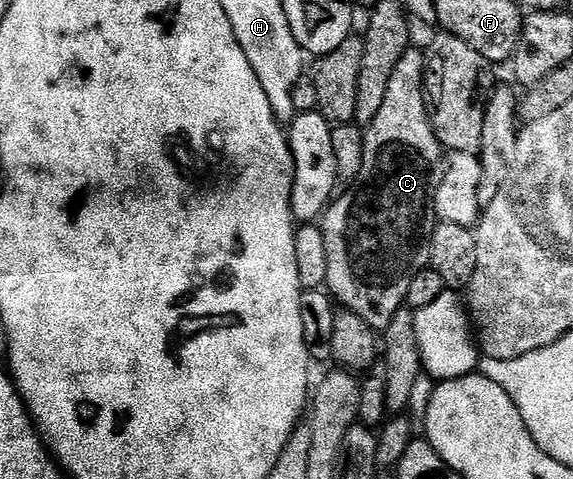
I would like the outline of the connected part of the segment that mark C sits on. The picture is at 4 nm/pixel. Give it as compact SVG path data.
M411 50L404 54L404 58L400 58L396 71L392 73L392 79L388 82L388 95L384 98L384 106L380 106L380 114L376 114L376 118L372 123L365 125L364 166L360 170L360 174L354 179L353 184L345 189L346 193L343 196L341 193L320 217L320 227L324 234L324 246L328 249L328 278L325 287L328 289L329 295L345 311L364 318L364 322L368 322L370 328L375 330L386 329L388 322L392 322L394 315L405 305L412 278L416 278L416 274L420 274L420 270L430 267L430 239L436 227L434 195L444 178L447 163L447 149L443 148L442 143L436 138L430 121L430 110L426 107L426 57L421 51Z

